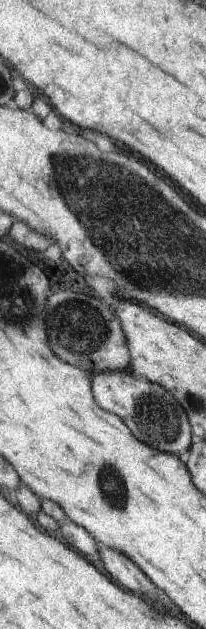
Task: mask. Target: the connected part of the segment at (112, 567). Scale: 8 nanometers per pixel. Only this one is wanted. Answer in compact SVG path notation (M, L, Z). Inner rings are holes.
M107 545L100 546L100 560L106 571L113 576L113 580L119 580L127 590L139 592L139 594L149 594L157 600L157 586L151 578L147 578L145 572L141 572L141 568L131 562L127 556L123 556L123 552L109 548Z

